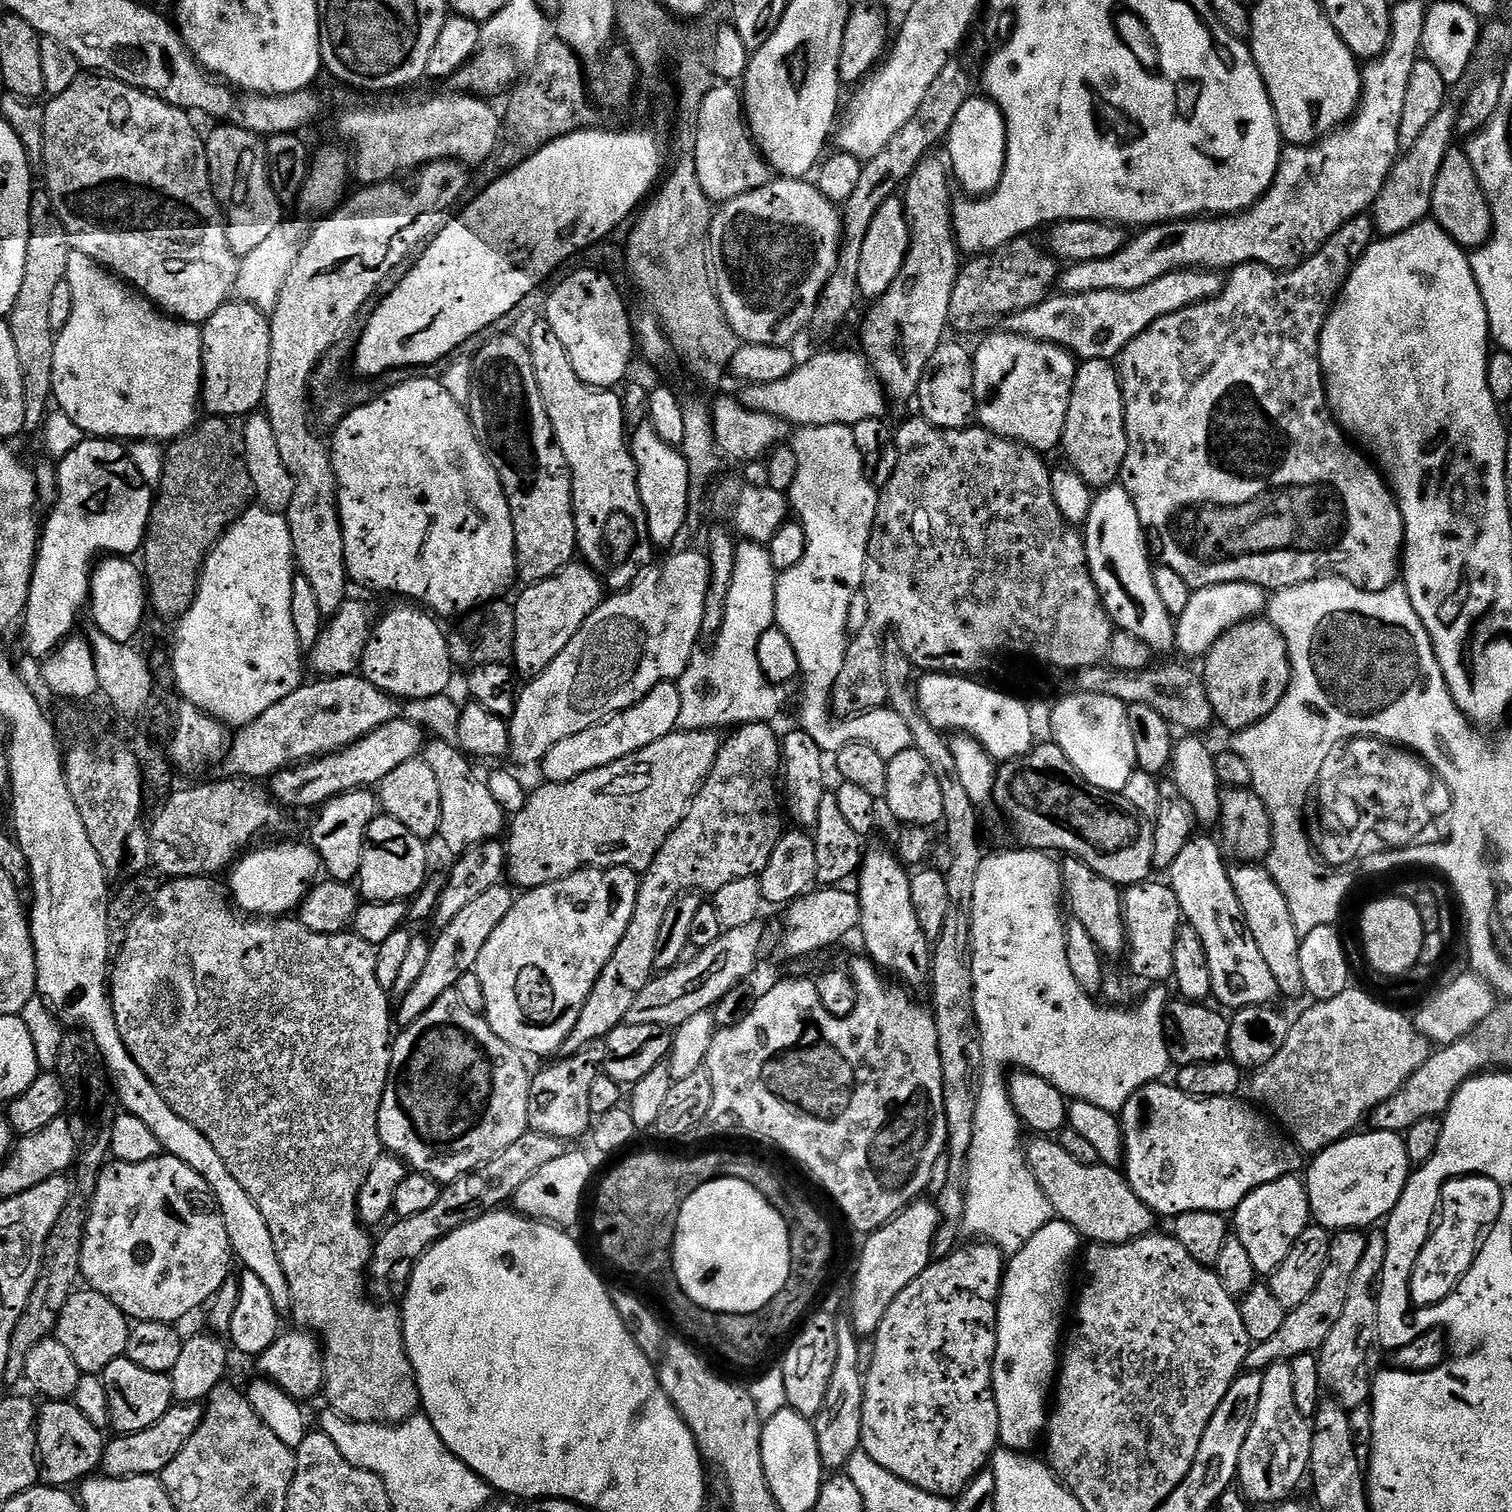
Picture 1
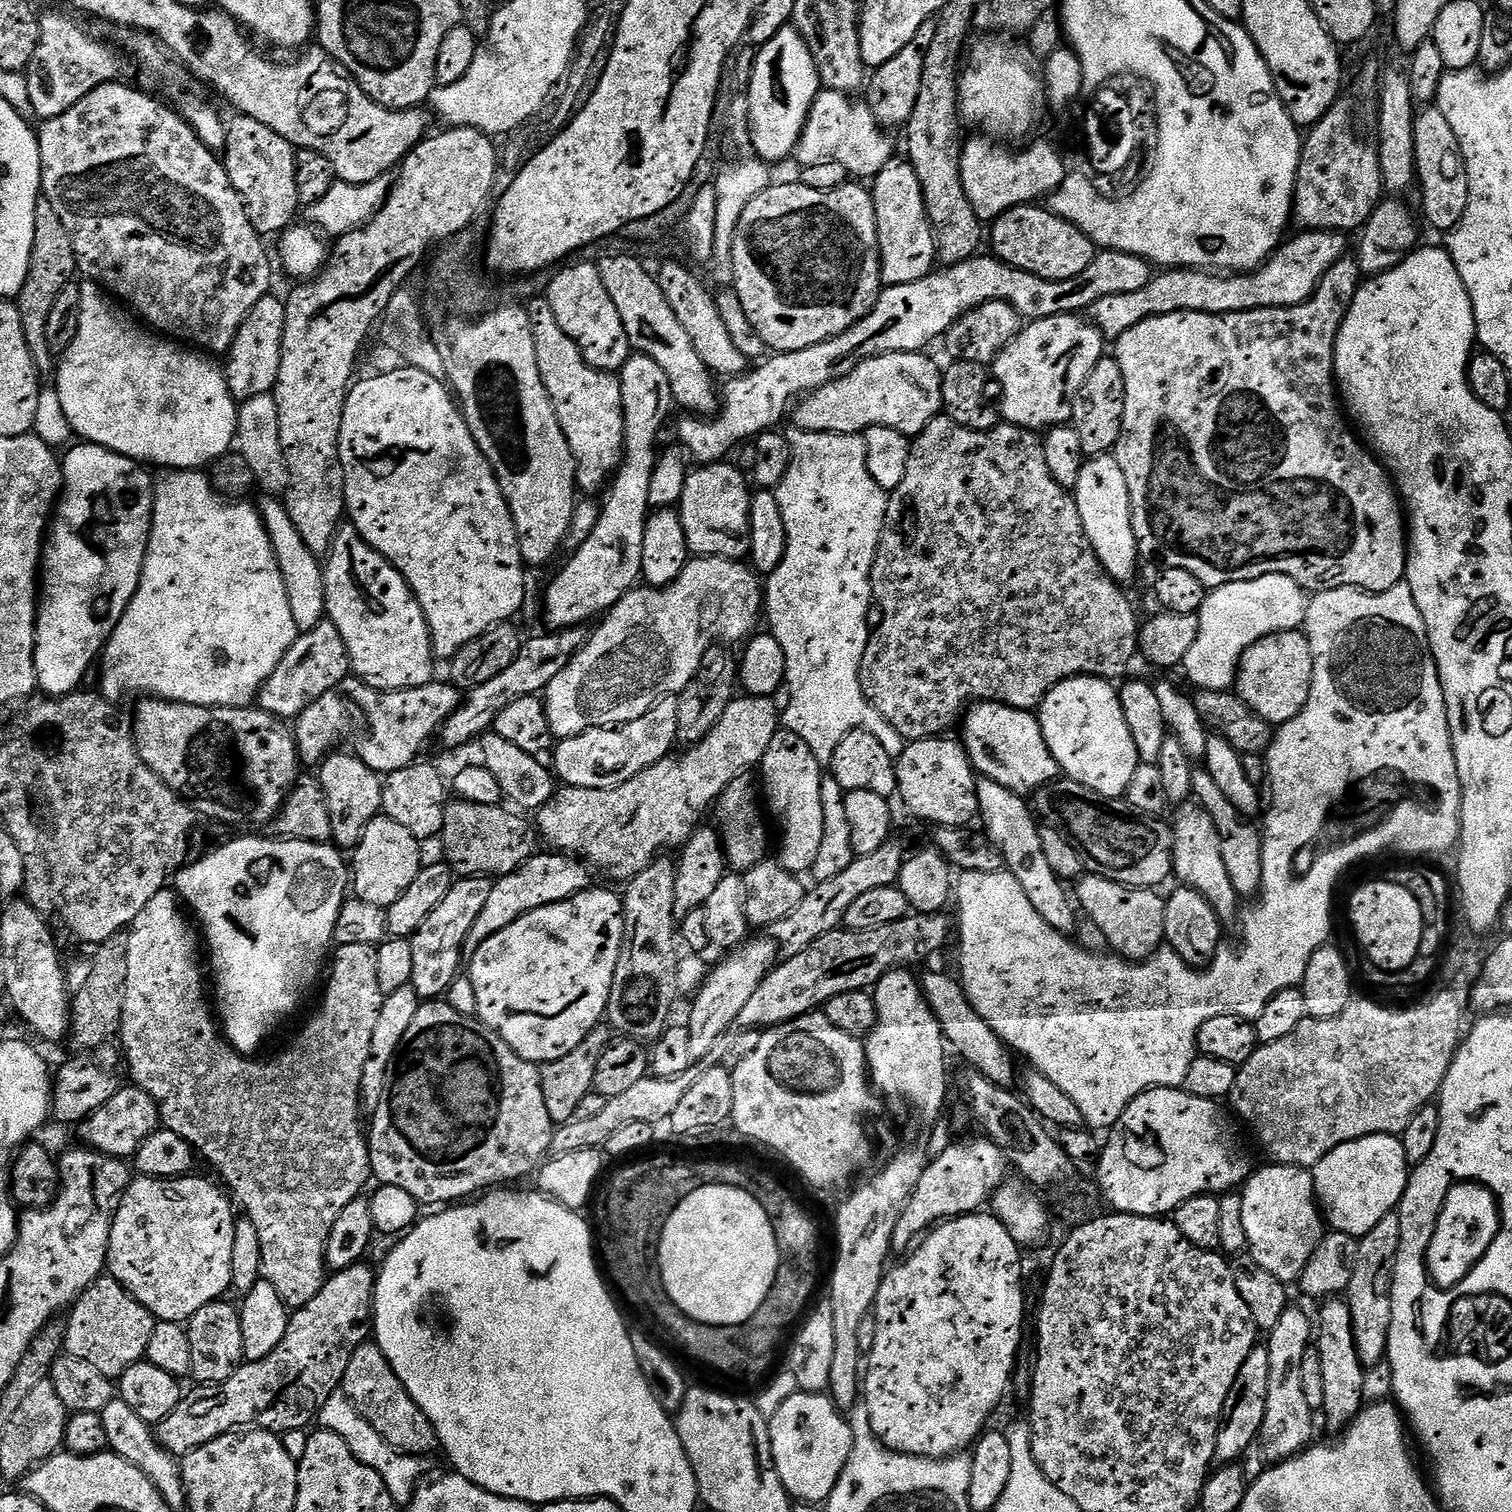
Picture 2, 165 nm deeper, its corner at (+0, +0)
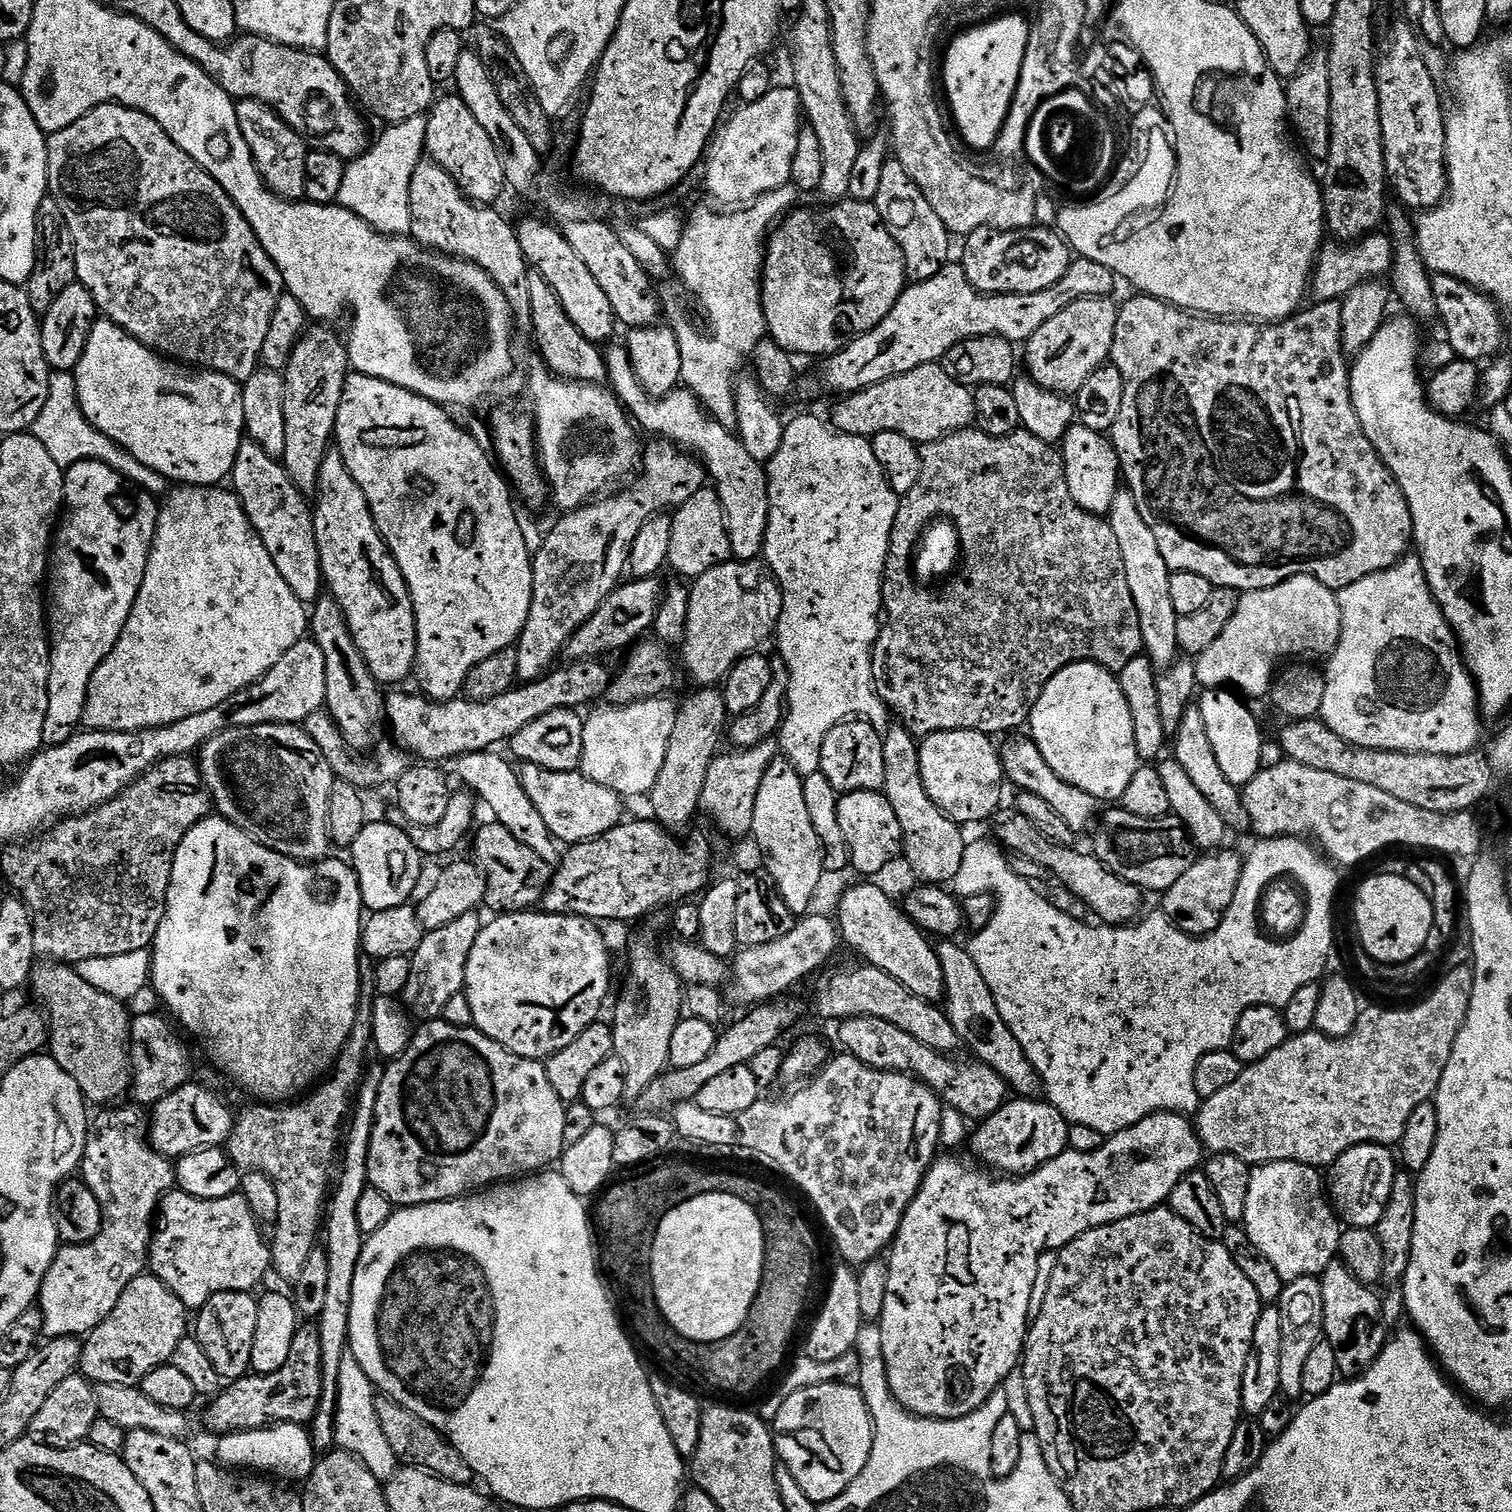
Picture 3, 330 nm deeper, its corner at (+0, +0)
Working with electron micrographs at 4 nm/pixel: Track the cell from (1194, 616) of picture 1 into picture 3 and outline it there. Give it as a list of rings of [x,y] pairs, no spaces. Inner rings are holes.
[[[1295,576],[1273,588],[1245,592],[1240,596],[1234,616],[1230,622],[1226,622],[1222,634],[1214,638],[1214,646],[1209,646],[1202,655],[1195,657],[1197,685],[1204,690],[1231,686],[1245,697],[1267,697],[1278,672],[1276,663],[1279,660],[1287,656],[1327,657],[1338,646],[1341,630],[1342,614],[1337,593],[1322,586],[1322,582],[1318,582],[1314,576]]]

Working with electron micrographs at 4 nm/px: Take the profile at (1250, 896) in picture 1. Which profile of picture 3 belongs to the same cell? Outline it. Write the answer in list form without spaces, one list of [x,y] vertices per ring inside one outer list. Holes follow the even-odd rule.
[[[1199,706],[1188,708],[1182,714],[1182,726],[1178,726],[1176,735],[1171,737],[1170,752],[1178,762],[1178,766],[1186,770],[1186,775],[1193,780],[1194,786],[1198,786],[1198,791],[1210,801],[1210,806],[1218,810],[1225,829],[1242,828],[1244,830],[1248,828],[1243,791],[1236,788],[1234,782],[1229,782],[1225,772],[1218,767],[1218,758],[1210,746],[1210,738],[1206,735],[1206,722],[1202,719],[1202,710]]]

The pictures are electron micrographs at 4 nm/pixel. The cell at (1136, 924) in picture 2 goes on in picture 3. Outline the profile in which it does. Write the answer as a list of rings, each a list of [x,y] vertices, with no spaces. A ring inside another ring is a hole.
[[[1015,810],[997,812],[994,817],[995,824],[997,836],[995,839],[1001,849],[1009,848],[1012,851],[1009,853],[1013,857],[1029,859],[1052,870],[1055,879],[1059,883],[1064,883],[1080,899],[1077,901],[1087,908],[1093,917],[1097,916],[1095,917],[1097,921],[1108,926],[1123,926],[1133,923],[1141,915],[1140,907],[1146,899],[1145,893],[1138,886],[1118,878],[1118,874],[1111,872],[1097,856],[1092,855],[1091,851],[1079,852],[1079,847],[1067,848],[1056,844],[1050,838],[1046,838],[1042,830],[1037,830],[1023,814]]]

